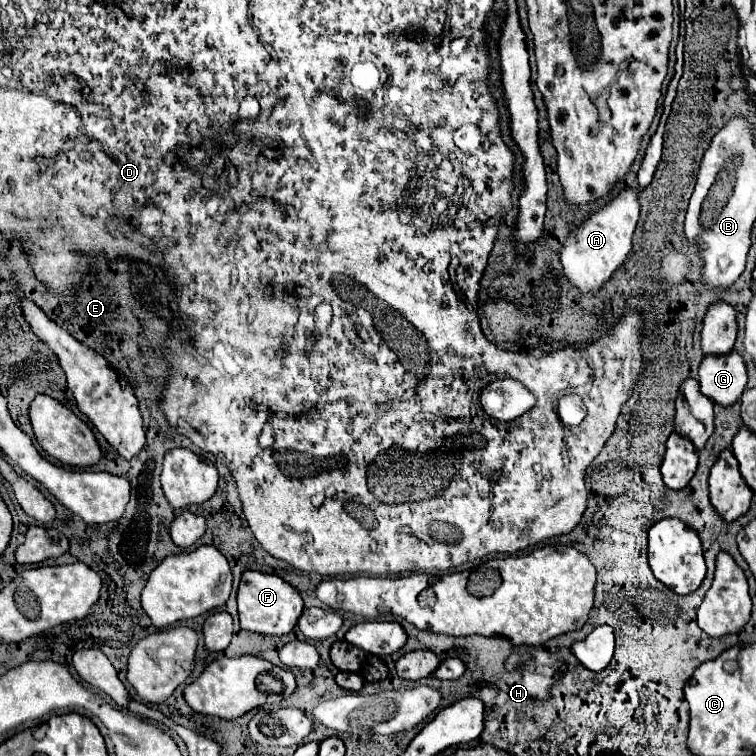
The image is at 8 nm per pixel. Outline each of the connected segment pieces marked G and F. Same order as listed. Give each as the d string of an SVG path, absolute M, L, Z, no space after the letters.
M737 352L725 354L725 358L703 358L699 366L701 394L715 404L729 408L733 406L747 384L745 362Z
M253 570L243 572L241 584L239 584L237 602L239 602L241 628L249 630L249 632L269 634L269 636L289 634L295 628L297 618L303 612L303 600L301 600L299 592L291 584L287 584L279 576L263 574L263 572L253 572Z

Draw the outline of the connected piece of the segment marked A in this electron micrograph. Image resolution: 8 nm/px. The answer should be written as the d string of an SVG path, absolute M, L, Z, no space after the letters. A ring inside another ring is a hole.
M627 188L617 198L611 198L607 206L599 208L589 220L585 220L573 232L573 236L567 238L565 248L561 250L563 276L569 280L573 288L579 290L579 294L599 292L615 274L615 270L623 266L627 254L631 252L631 240L637 220L639 220L637 190Z

